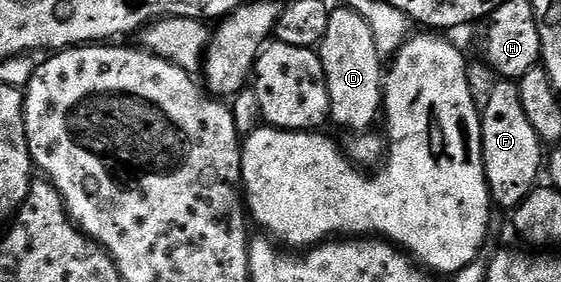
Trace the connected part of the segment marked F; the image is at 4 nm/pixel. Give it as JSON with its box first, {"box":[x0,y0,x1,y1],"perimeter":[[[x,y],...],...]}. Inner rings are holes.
{"box":[481,79,543,210],"perimeter":[[[498,79],[497,85],[483,100],[481,108],[481,145],[485,180],[489,183],[489,198],[494,205],[516,210],[538,187],[537,175],[543,172],[543,141],[535,126],[527,122],[523,110],[523,98],[519,98],[519,87],[514,81]]]}

